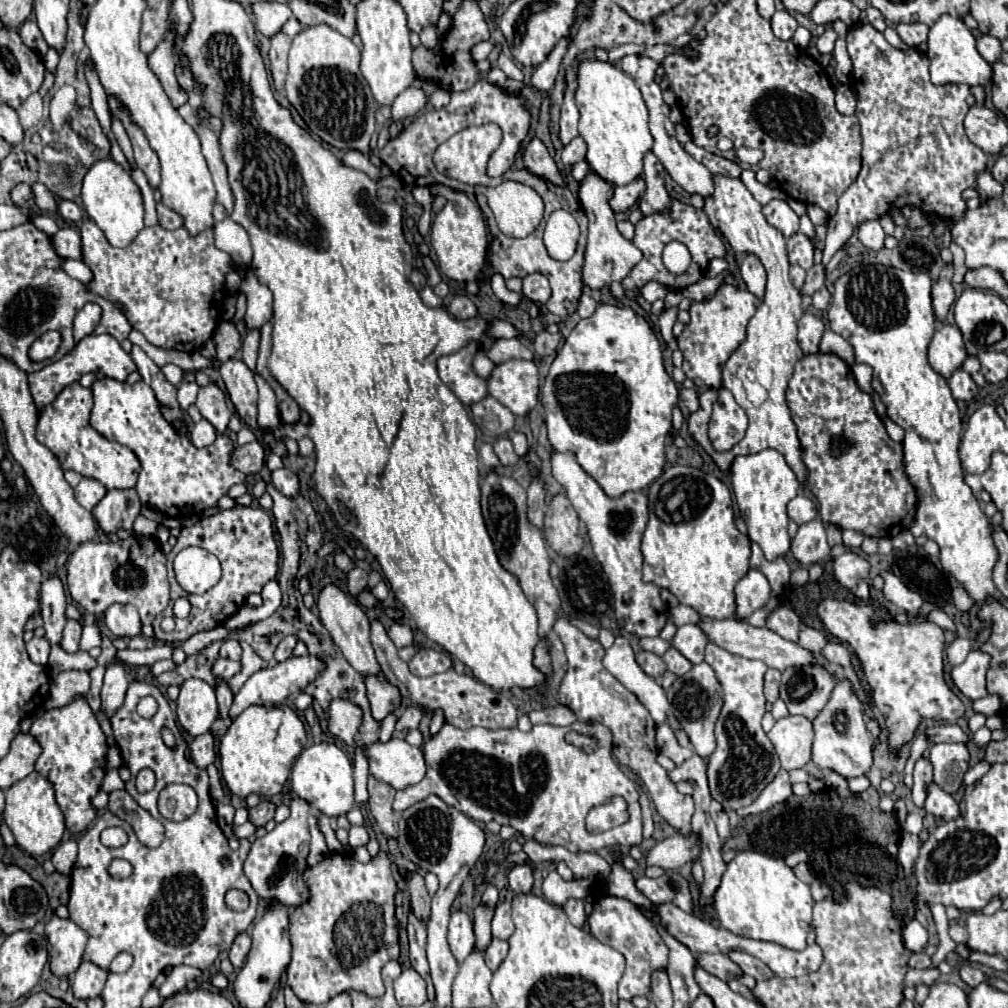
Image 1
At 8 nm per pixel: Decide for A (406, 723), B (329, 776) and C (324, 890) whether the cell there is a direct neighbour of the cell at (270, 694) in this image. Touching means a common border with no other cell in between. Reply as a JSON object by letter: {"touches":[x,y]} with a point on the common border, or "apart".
{"A":"apart","B":"apart","C":"apart"}

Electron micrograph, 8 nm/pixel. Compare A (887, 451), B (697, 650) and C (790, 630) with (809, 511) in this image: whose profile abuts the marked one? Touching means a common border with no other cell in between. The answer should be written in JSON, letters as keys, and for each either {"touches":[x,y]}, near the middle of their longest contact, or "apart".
{"A":{"touches":[816,504]},"B":"apart","C":"apart"}

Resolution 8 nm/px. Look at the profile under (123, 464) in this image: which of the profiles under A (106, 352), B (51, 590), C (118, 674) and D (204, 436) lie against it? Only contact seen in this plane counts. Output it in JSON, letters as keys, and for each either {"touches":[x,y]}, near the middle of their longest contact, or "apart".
{"A":{"touches":[58,394]},"B":"apart","C":"apart","D":"apart"}

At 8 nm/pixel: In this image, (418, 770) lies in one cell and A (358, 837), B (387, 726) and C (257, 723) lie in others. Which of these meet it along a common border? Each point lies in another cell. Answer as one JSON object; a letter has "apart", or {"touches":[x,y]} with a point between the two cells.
{"A":"apart","B":{"touches":[384,741]},"C":"apart"}

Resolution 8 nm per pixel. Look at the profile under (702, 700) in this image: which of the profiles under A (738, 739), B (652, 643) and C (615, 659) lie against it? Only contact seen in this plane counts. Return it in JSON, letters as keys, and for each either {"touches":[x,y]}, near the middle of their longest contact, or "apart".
{"A":{"touches":[721,707]},"B":"apart","C":{"touches":[667,700]}}

